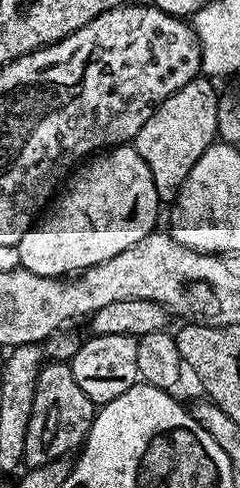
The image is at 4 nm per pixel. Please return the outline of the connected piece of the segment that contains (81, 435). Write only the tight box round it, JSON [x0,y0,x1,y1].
[24,361,95,467]

